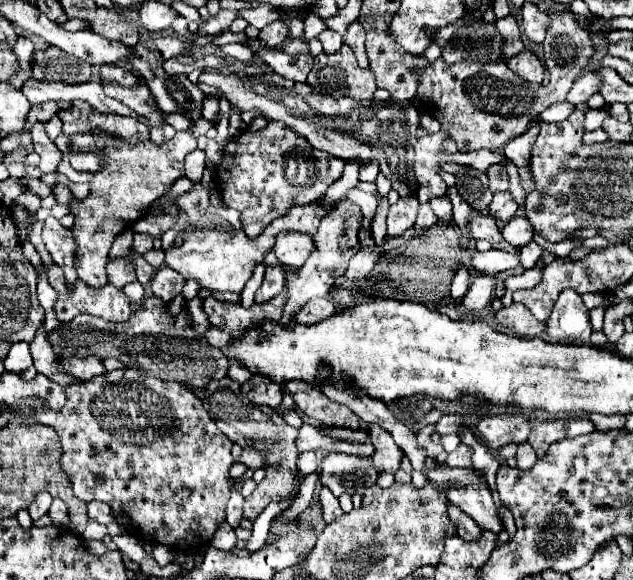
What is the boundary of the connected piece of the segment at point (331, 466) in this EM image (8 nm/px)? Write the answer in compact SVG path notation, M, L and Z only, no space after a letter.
M328 454L320 468L320 482L330 488L334 496L364 494L376 476L378 472L370 458L350 454Z

